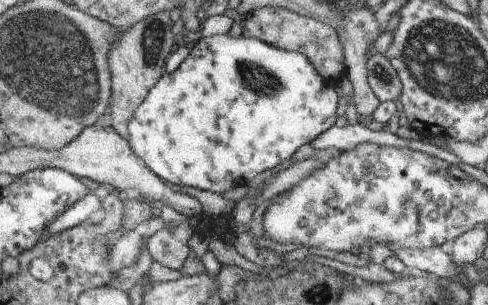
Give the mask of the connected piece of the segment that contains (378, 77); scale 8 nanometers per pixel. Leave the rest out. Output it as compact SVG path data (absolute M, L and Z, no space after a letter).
M375 53L368 60L367 66L371 88L381 103L400 98L403 83L386 53Z

